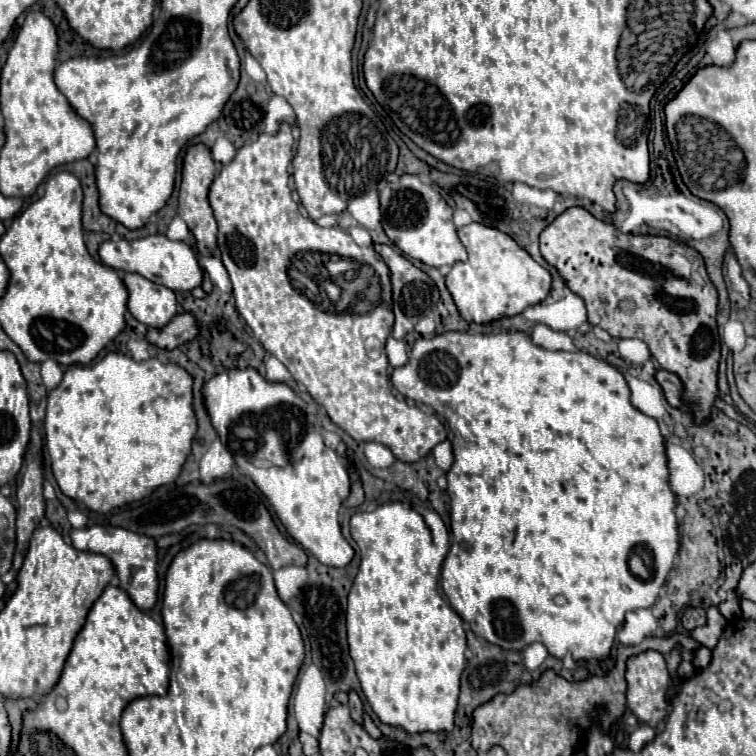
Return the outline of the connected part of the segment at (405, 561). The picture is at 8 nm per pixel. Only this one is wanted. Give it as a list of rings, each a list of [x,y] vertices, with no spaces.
[[[400,501],[394,503],[386,503],[376,507],[370,513],[354,513],[350,519],[350,533],[352,539],[358,543],[360,547],[360,571],[354,579],[354,585],[350,589],[348,595],[348,613],[346,613],[346,627],[348,627],[348,645],[350,645],[350,657],[354,659],[356,665],[356,673],[362,685],[362,691],[366,695],[366,701],[370,703],[372,711],[378,715],[378,719],[382,723],[388,725],[396,725],[406,729],[408,733],[422,733],[422,731],[452,731],[454,727],[454,715],[456,715],[456,707],[458,707],[458,693],[460,693],[460,677],[462,671],[466,667],[466,631],[462,625],[462,617],[450,607],[450,603],[440,595],[438,591],[438,577],[440,577],[440,569],[442,569],[442,561],[450,549],[450,535],[448,529],[444,525],[444,521],[440,519],[440,515],[436,511],[430,509],[430,527],[428,527],[428,515],[424,517],[420,511],[414,509]]]

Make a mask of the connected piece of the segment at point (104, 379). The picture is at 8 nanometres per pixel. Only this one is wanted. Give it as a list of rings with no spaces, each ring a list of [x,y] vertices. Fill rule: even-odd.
[[[108,353],[92,365],[70,365],[66,369],[60,385],[56,389],[52,389],[46,397],[44,433],[46,433],[46,449],[52,459],[52,473],[56,477],[56,483],[64,495],[72,497],[78,503],[84,503],[90,511],[98,511],[98,513],[108,513],[114,507],[122,507],[132,501],[140,501],[140,499],[148,497],[156,487],[172,483],[180,475],[180,469],[190,453],[190,445],[196,435],[196,429],[198,429],[198,425],[196,425],[194,407],[192,407],[192,377],[190,377],[190,373],[186,369],[182,369],[180,365],[162,363],[160,359],[134,361],[132,357],[126,357],[122,353]]]

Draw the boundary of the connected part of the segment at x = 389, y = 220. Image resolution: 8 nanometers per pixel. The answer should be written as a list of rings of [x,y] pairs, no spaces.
[[[402,175],[398,183],[388,183],[386,189],[380,191],[380,209],[382,209],[382,227],[392,243],[396,243],[408,257],[422,261],[430,267],[454,265],[456,261],[466,261],[466,249],[456,235],[456,227],[452,223],[452,209],[442,199],[442,195],[428,183],[424,183],[416,175]]]

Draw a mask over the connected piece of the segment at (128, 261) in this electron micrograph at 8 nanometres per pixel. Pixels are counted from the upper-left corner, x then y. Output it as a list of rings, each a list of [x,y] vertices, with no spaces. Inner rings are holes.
[[[148,235],[144,239],[134,241],[104,241],[98,253],[104,265],[124,273],[138,273],[158,285],[166,285],[172,291],[192,291],[194,287],[202,285],[204,271],[192,247],[184,241],[170,241],[166,235]]]

